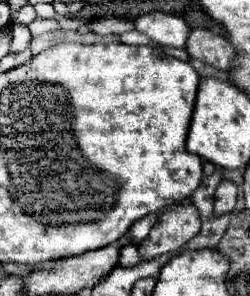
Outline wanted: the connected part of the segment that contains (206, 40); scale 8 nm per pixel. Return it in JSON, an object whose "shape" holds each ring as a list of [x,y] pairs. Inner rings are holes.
{"shape":[[[191,30],[189,38],[187,38],[187,46],[185,50],[191,54],[191,58],[203,60],[211,66],[215,66],[217,70],[229,70],[231,68],[231,60],[233,60],[233,48],[227,42],[227,38],[223,38],[221,34],[213,34],[209,30]]]}

